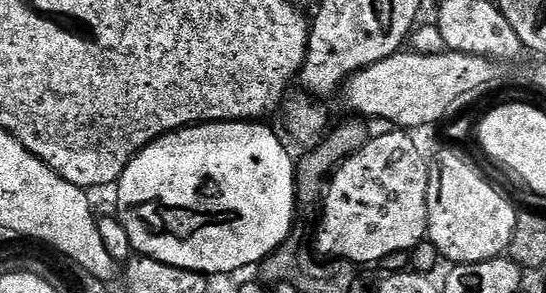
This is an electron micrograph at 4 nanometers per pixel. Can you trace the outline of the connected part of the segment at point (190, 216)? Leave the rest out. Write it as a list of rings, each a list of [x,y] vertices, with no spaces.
[[[261,121],[249,122],[203,122],[196,126],[183,126],[147,144],[124,168],[122,177],[116,183],[118,190],[118,211],[116,217],[128,234],[135,255],[142,255],[178,269],[194,270],[205,276],[216,273],[230,273],[245,266],[257,267],[273,254],[287,238],[291,237],[294,226],[294,206],[296,207],[296,165],[290,159],[286,146]]]

